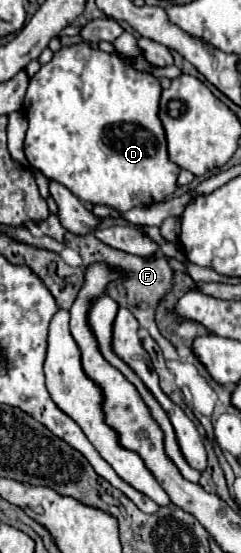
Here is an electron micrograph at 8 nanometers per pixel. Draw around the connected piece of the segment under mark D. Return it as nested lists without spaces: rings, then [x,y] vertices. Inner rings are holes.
[[[81,42],[77,46],[69,46],[69,48],[61,48],[59,52],[55,52],[53,60],[49,64],[43,64],[41,70],[29,80],[29,88],[25,94],[25,104],[23,104],[23,112],[27,116],[29,128],[27,128],[27,136],[25,136],[25,156],[29,160],[29,164],[33,168],[37,168],[39,172],[43,172],[49,180],[55,180],[63,186],[67,186],[79,200],[83,202],[91,202],[91,204],[103,204],[109,208],[115,208],[119,212],[127,212],[131,208],[139,206],[149,206],[149,204],[157,204],[163,202],[167,196],[171,196],[177,190],[177,174],[181,168],[177,168],[177,164],[169,162],[167,152],[165,152],[165,132],[161,128],[161,122],[157,120],[157,104],[159,104],[159,96],[161,96],[161,86],[159,80],[149,74],[149,72],[141,72],[135,70],[133,66],[125,64],[119,56],[115,54],[107,54],[99,48],[93,48],[87,42]]]

